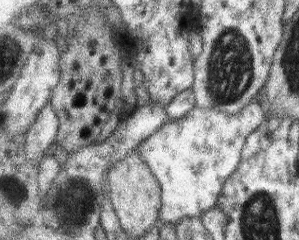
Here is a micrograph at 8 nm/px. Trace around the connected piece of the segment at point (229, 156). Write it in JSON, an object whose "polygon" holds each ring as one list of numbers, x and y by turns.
{"polygon":[[264,91,256,98,256,103,246,107,246,110,240,114,228,114,220,109,197,106,188,116,168,122,140,147,143,158,153,167,154,173,163,185,162,220,164,223,177,224,186,217,203,217,219,206,228,180,242,165,250,135,260,130,269,119,266,110,260,105,262,99,264,99]]}

